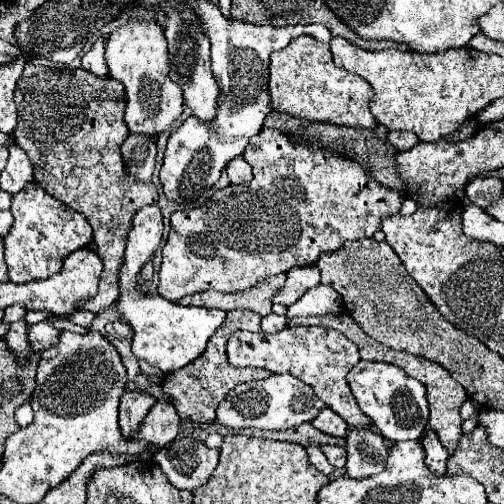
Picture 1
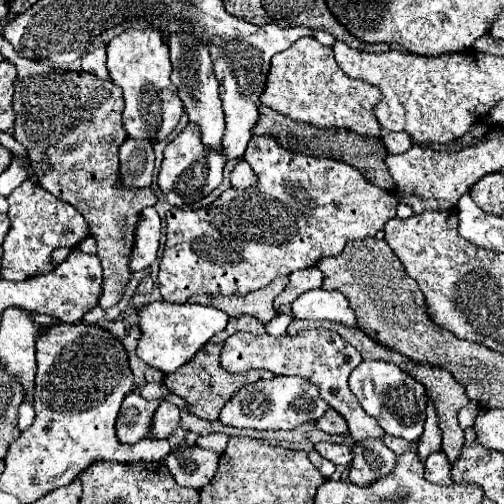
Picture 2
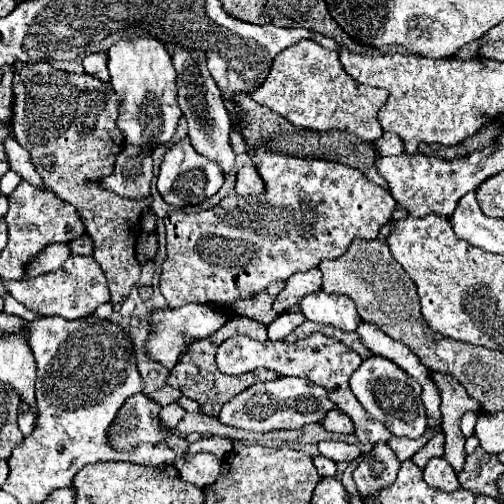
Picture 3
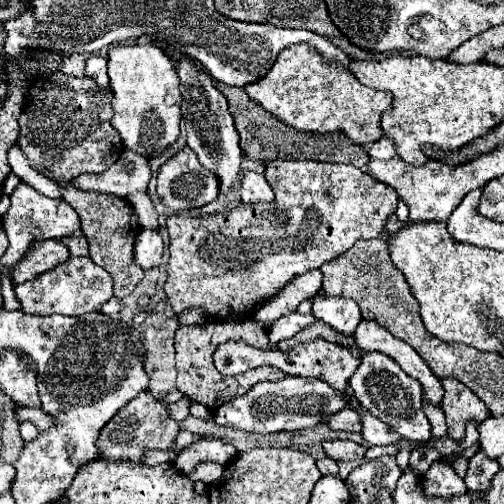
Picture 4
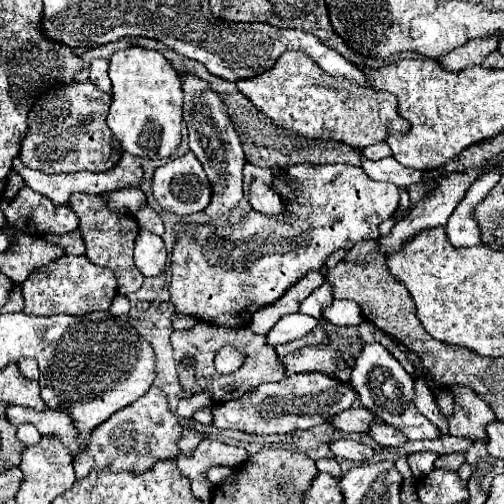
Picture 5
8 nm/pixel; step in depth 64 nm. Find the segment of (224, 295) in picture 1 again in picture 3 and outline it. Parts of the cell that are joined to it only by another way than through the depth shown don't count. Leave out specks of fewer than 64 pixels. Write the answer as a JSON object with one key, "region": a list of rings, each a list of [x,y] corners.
{"region":[[[278,280],[276,284],[270,284],[264,292],[250,296],[250,300],[236,300],[236,304],[232,304],[230,310],[238,316],[248,316],[268,326],[278,316],[276,312],[272,312],[272,302],[282,288],[284,288],[284,280]]]}

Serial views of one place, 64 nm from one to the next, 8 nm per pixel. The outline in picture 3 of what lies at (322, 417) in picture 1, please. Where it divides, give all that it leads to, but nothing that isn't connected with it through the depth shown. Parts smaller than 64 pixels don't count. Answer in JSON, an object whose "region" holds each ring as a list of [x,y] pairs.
{"region":[[[338,408],[330,410],[320,424],[322,424],[324,428],[328,428],[328,432],[340,432],[340,434],[350,434],[352,428],[354,428],[354,426],[352,426],[352,420],[350,420],[344,412],[340,412]]]}

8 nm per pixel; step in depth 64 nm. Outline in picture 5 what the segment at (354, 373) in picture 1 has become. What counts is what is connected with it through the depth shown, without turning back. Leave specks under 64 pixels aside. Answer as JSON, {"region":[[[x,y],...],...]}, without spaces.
{"region":[[[380,344],[364,346],[352,368],[350,384],[356,390],[364,408],[372,410],[372,414],[382,422],[400,430],[408,440],[434,440],[440,436],[438,428],[430,420],[426,420],[414,406],[414,378]]]}

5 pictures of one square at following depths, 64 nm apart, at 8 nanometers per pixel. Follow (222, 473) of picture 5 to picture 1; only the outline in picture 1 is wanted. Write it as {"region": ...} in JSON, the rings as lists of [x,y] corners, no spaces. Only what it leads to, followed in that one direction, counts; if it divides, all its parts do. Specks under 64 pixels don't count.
{"region":[[[182,432],[182,436],[178,436],[176,440],[172,440],[168,446],[160,448],[152,456],[152,460],[162,468],[164,476],[168,478],[168,482],[172,486],[194,490],[194,488],[200,488],[202,484],[208,482],[212,470],[218,464],[218,448],[208,448],[206,444],[202,444],[202,440],[198,440],[190,432]]]}

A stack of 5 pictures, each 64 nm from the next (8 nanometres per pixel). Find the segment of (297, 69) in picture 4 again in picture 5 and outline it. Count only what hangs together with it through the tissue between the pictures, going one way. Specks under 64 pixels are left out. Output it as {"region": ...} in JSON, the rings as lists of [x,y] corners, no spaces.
{"region":[[[288,50],[268,72],[250,80],[240,80],[236,86],[260,112],[276,120],[278,126],[306,138],[334,138],[352,148],[366,148],[386,140],[388,124],[396,132],[408,130],[408,122],[398,114],[396,96],[386,90],[352,84],[350,80],[336,80],[320,70],[320,66],[310,56],[304,56],[304,52]]]}

